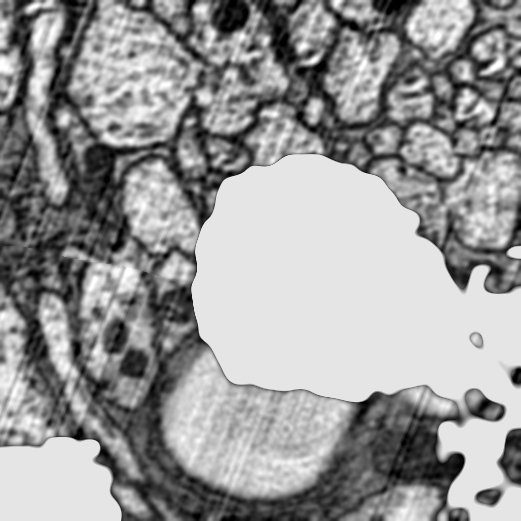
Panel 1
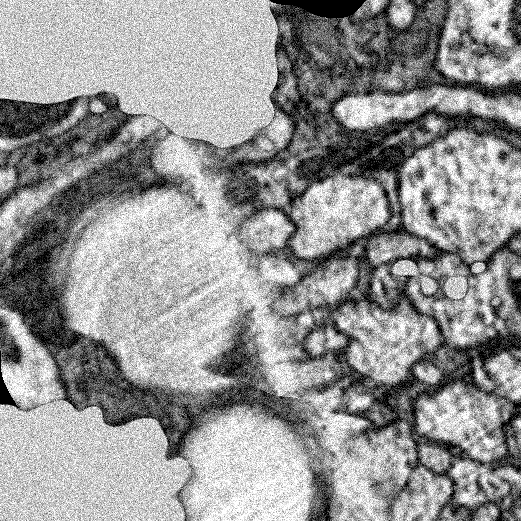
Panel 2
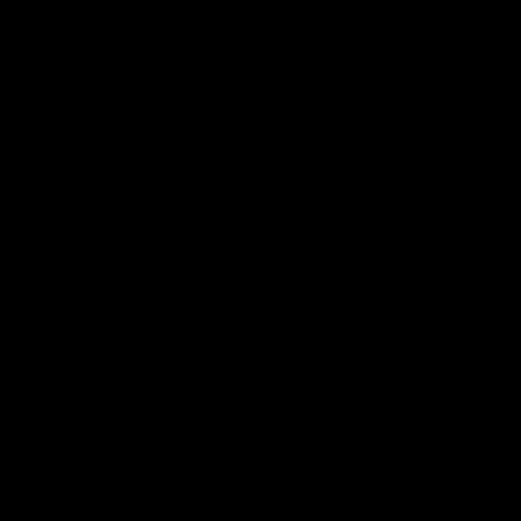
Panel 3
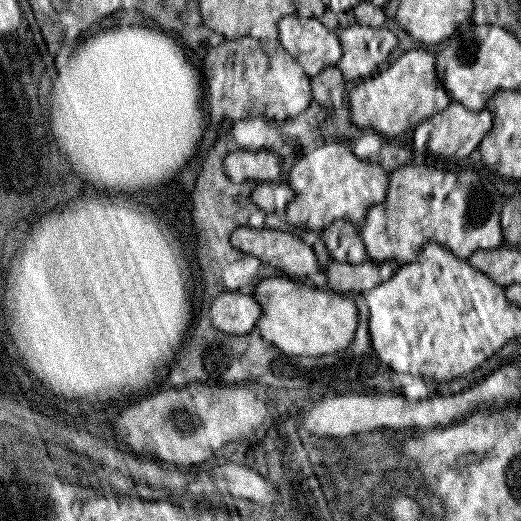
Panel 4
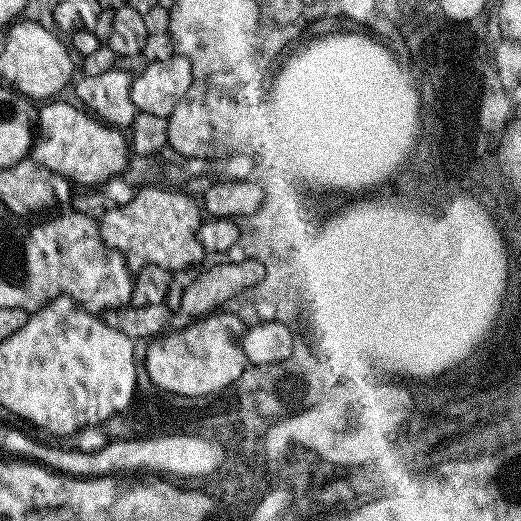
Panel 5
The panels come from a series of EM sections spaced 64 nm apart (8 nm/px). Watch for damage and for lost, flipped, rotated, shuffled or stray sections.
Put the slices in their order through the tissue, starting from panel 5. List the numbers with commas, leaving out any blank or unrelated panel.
5, 4, 2, 1

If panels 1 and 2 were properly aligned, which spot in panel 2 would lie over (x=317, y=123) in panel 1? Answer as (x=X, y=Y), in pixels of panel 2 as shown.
(x=416, y=375)

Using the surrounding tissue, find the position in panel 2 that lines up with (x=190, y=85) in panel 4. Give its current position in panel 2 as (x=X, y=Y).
(x=311, y=498)

